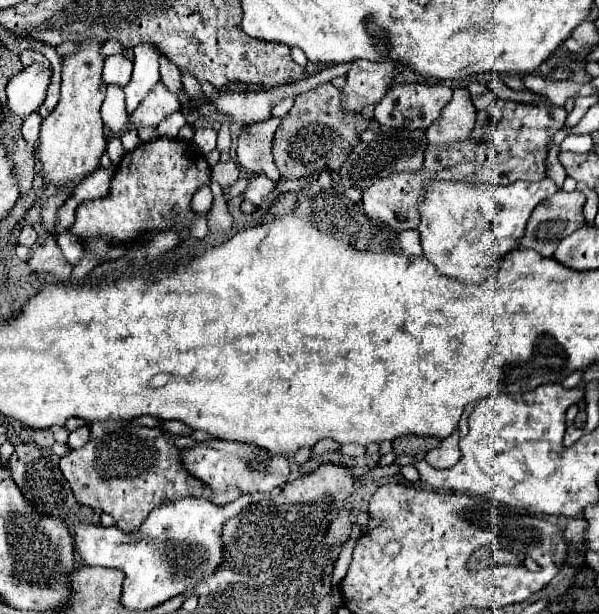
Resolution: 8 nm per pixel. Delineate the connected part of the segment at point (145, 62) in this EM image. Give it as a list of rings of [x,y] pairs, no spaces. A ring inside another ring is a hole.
[[[139,43],[133,47],[133,77],[129,85],[125,85],[125,103],[127,113],[133,113],[143,97],[159,83],[159,65],[157,65],[159,51],[151,43]]]

